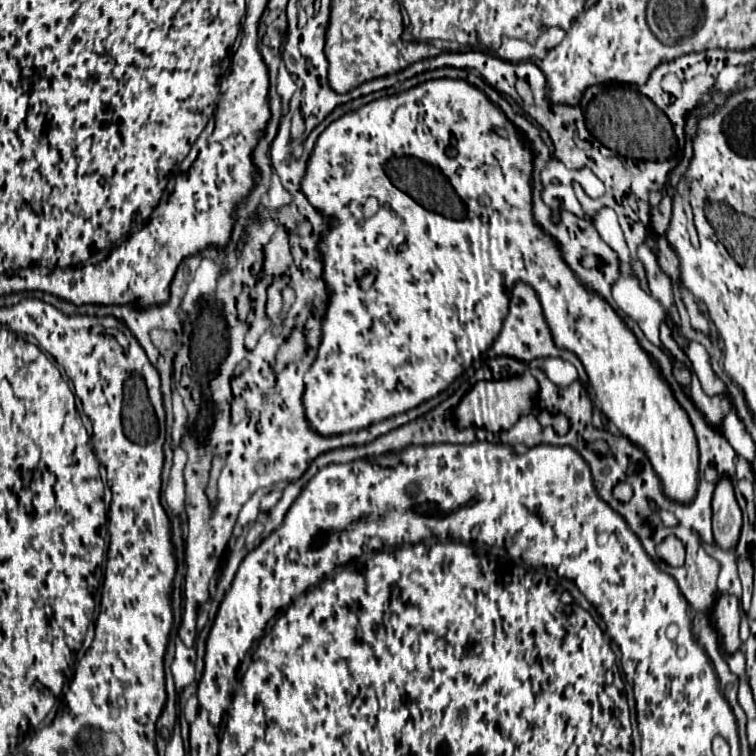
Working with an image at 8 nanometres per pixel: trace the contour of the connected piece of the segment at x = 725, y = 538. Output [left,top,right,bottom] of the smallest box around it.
[713,478,741,548]

